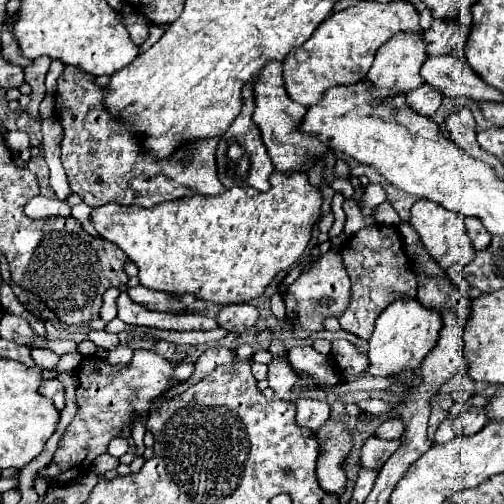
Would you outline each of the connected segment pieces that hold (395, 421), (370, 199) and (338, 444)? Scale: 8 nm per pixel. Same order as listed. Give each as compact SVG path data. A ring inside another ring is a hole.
M390 418L376 428L376 438L394 440L394 438L400 438L402 432L404 432L404 422L400 418Z
M372 184L372 186L366 186L366 192L364 192L364 198L360 202L360 208L376 208L380 206L382 202L386 200L386 190L380 186L380 184Z
M328 418L324 426L318 428L316 440L320 444L316 460L316 478L324 492L340 498L346 490L346 472L344 462L354 446L350 430L344 422Z

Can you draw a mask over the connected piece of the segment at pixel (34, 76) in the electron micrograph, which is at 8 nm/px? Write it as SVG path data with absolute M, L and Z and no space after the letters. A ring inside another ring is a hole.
M38 58L30 66L24 68L26 82L32 88L32 100L28 104L28 112L30 112L32 118L38 118L38 104L42 102L42 98L46 94L46 90L44 90L44 76L48 72L48 66L50 66L50 58Z

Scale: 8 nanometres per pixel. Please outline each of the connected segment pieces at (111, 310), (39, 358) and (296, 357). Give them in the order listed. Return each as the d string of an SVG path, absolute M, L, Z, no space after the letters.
M112 288L112 290L106 290L106 292L104 292L104 296L102 296L100 320L110 322L110 320L116 318L116 314L118 314L118 306L116 306L118 296L120 296L120 290L118 290L118 288Z
M32 348L32 360L44 370L56 370L60 356L48 348Z
M298 346L290 350L288 358L296 370L308 372L318 386L336 386L340 382L340 374L336 370L336 362L332 362L332 356L324 356L310 346Z

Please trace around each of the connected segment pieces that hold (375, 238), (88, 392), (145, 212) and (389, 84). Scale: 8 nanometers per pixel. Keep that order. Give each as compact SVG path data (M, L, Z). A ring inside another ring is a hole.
M374 224L360 230L346 242L342 256L346 272L352 280L352 302L344 316L340 316L340 326L342 330L352 332L362 340L368 340L372 336L376 318L388 304L392 304L400 296L416 298L418 276L410 268L410 258L404 252L400 232L394 226Z
M134 350L128 366L112 366L104 358L84 356L76 376L78 412L64 430L52 462L36 472L36 478L46 478L48 482L70 482L80 472L86 472L90 464L108 450L110 440L122 436L124 426L132 426L138 416L148 416L152 402L172 386L180 384L174 376L174 366L152 350Z
M274 172L270 184L272 188L268 192L234 186L218 196L162 202L154 208L104 204L100 208L92 208L90 220L104 240L120 246L120 250L136 262L142 286L174 296L192 294L194 298L212 304L242 304L258 298L278 272L296 264L312 238L314 224L320 218L322 194L308 182L304 172Z
M396 34L392 42L386 42L380 48L380 54L376 54L376 60L366 76L366 80L372 84L372 98L382 100L382 98L394 98L398 94L406 94L410 90L416 90L418 86L424 84L420 76L420 66L426 60L424 54L424 42L420 42L420 34Z

